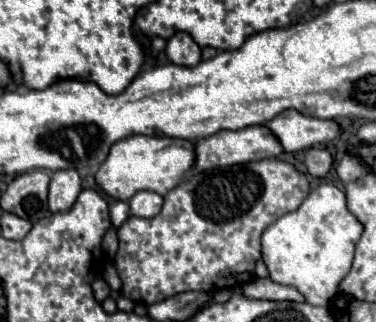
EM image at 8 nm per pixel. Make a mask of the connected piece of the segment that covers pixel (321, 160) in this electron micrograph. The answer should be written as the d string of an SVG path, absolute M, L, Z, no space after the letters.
M310 148L306 152L306 158L304 158L304 164L308 168L308 174L316 176L316 178L322 178L328 174L328 170L332 168L332 156L328 150L324 148Z

